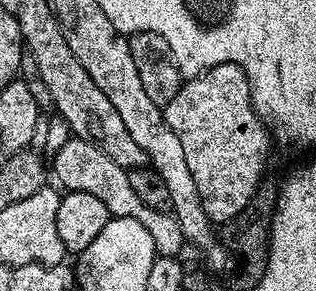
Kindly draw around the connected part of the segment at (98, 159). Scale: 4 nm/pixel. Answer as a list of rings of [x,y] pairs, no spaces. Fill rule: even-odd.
[[[68,137],[68,140],[57,149],[52,163],[50,159],[50,171],[51,174],[52,171],[56,174],[57,181],[55,180],[55,182],[65,192],[91,193],[93,197],[98,197],[98,201],[102,201],[102,205],[106,205],[109,216],[130,217],[134,221],[142,221],[142,225],[146,225],[150,237],[154,237],[157,256],[176,257],[181,254],[179,251],[186,247],[182,225],[178,223],[175,215],[171,211],[159,211],[147,207],[139,199],[138,193],[134,193],[128,171],[119,167],[114,161],[110,161],[110,157],[106,157],[106,153],[102,153],[102,149],[90,145],[86,140]]]

